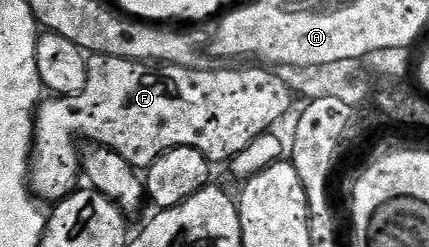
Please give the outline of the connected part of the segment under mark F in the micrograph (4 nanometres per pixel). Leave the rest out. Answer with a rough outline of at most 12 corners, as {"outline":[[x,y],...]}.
{"outline":[[102,53],[37,106],[29,188],[78,188],[80,137],[138,171],[175,147],[228,163],[294,92],[269,67]]}

